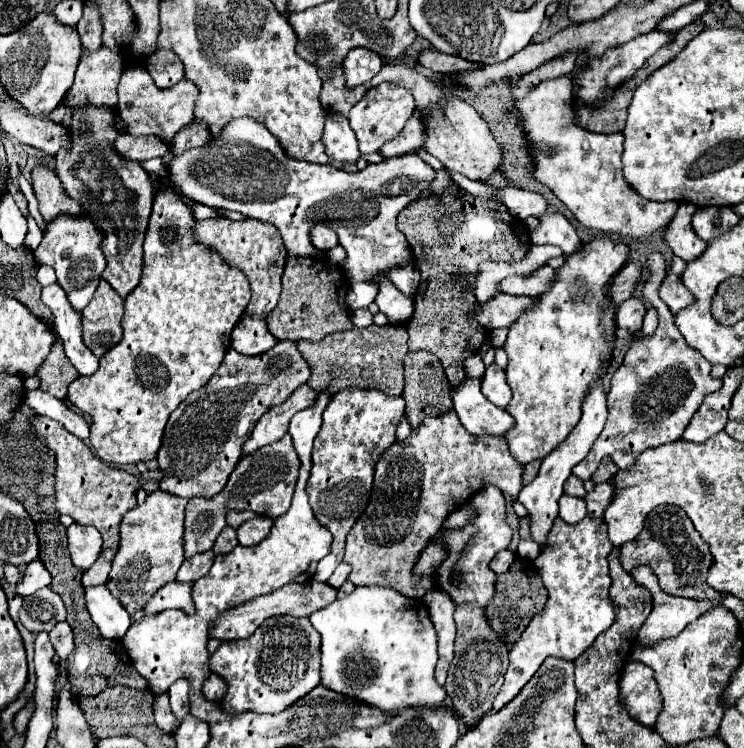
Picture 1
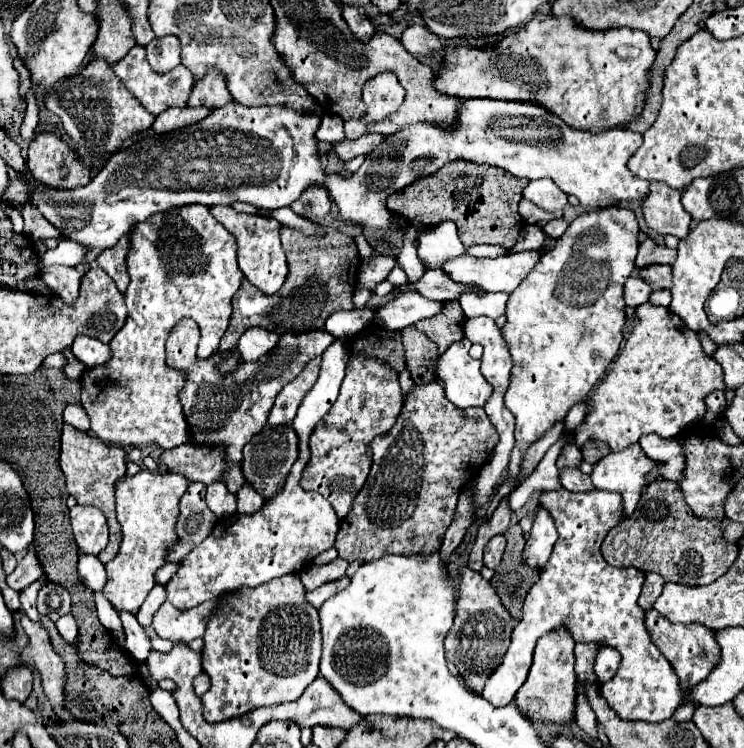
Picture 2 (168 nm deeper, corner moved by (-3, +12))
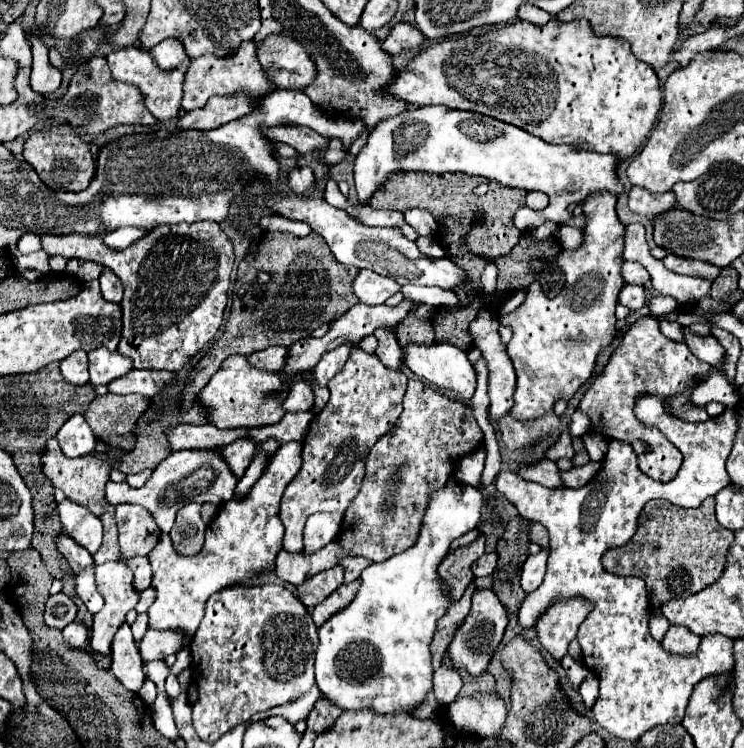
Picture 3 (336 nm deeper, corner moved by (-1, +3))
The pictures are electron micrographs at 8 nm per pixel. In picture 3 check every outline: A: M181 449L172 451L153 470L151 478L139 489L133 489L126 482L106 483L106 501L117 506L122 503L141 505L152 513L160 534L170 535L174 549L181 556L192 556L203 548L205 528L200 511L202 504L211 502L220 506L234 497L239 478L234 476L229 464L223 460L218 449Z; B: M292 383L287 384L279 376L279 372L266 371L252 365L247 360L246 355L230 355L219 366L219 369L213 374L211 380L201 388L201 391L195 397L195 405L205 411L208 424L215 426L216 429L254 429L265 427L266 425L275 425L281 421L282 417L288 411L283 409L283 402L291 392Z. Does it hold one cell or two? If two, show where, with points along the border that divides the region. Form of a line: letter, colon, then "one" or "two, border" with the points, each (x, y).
A: two, border (201, 504), (195, 501), (189, 501), (185, 504), (176, 513), (175, 520), (168, 534)
B: one

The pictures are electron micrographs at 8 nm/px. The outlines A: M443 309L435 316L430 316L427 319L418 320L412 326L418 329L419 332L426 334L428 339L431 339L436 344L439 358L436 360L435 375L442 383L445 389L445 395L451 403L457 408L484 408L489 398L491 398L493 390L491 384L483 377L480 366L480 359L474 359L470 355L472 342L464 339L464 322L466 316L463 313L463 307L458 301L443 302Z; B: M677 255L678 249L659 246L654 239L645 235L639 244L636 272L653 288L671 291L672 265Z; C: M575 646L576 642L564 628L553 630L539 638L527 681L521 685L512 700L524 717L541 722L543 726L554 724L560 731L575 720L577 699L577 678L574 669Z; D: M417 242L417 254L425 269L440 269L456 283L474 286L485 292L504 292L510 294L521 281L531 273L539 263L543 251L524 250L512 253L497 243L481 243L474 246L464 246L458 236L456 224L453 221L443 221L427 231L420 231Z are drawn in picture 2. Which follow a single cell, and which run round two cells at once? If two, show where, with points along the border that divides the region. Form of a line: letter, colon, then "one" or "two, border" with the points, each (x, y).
A: two, border (464, 339), (455, 341), (439, 355)
B: two, border (671, 265), (655, 263), (637, 272)
C: one
D: two, border (511, 253), (495, 257), (454, 256), (447, 260), (440, 268)

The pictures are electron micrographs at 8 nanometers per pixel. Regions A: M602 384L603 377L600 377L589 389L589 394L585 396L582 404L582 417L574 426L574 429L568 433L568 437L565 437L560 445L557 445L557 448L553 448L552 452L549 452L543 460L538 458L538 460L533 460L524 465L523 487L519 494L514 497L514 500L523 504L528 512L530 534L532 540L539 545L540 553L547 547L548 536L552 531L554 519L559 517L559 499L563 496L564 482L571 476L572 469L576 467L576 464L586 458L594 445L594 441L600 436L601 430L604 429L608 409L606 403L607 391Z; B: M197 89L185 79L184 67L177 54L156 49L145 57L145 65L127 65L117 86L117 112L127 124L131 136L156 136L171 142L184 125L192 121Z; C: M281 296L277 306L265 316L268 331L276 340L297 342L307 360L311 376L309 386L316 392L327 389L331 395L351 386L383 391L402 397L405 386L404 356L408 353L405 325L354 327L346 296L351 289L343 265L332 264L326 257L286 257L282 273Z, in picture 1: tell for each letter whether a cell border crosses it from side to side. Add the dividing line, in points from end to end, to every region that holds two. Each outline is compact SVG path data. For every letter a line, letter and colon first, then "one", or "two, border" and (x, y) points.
A: two, border (542, 460), (536, 475), (523, 487)
B: two, border (145, 65), (145, 70), (151, 80), (160, 88), (165, 88), (182, 78), (184, 79)
C: two, border (353, 327), (333, 331), (318, 340), (301, 339), (297, 342)

